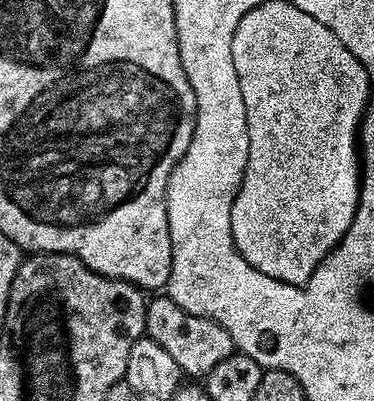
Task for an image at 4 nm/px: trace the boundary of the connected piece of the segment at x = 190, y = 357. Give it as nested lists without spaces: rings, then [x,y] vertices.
[[[156,296],[148,302],[146,324],[147,337],[154,339],[170,354],[184,376],[192,380],[202,380],[221,360],[234,353],[232,334],[226,332],[213,318],[203,318],[186,312],[173,298]]]

